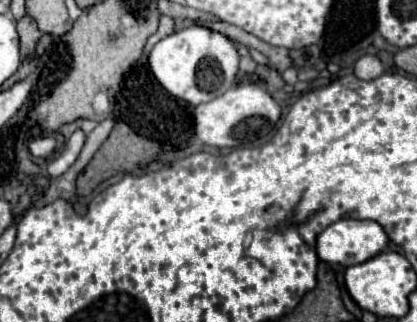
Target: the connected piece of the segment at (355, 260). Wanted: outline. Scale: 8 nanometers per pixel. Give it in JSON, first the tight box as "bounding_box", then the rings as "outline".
{"bounding_box":[315,220,387,264],"outline":[[[339,220],[317,234],[315,252],[329,264],[361,264],[387,248],[383,228],[373,220]]]}

